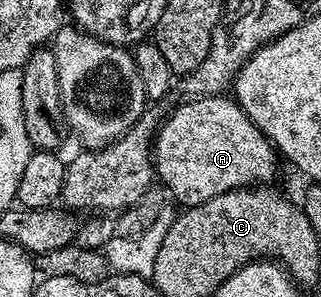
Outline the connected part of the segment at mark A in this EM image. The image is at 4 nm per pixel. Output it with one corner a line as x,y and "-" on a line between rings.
208,95
190,97
182,102
186,103
175,106
162,120
162,126
154,137
154,170
160,183
162,179
163,185
174,194
176,202
182,203
183,208
195,207
235,187
270,185
275,182
273,179
280,164
279,156
266,134
246,116
244,109
233,98

